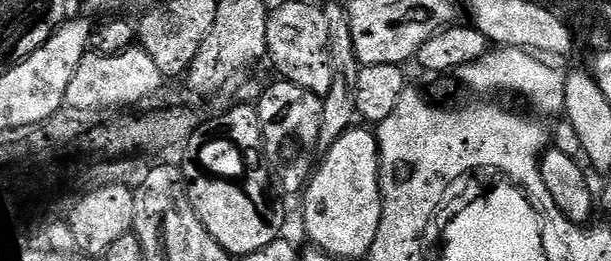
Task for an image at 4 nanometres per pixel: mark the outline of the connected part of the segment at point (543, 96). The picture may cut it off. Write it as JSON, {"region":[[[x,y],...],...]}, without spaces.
{"region":[[[501,44],[490,49],[479,60],[461,67],[459,77],[477,90],[511,90],[523,94],[527,101],[545,114],[560,115],[565,109],[564,88],[566,71],[556,70],[552,61],[512,44]]]}

